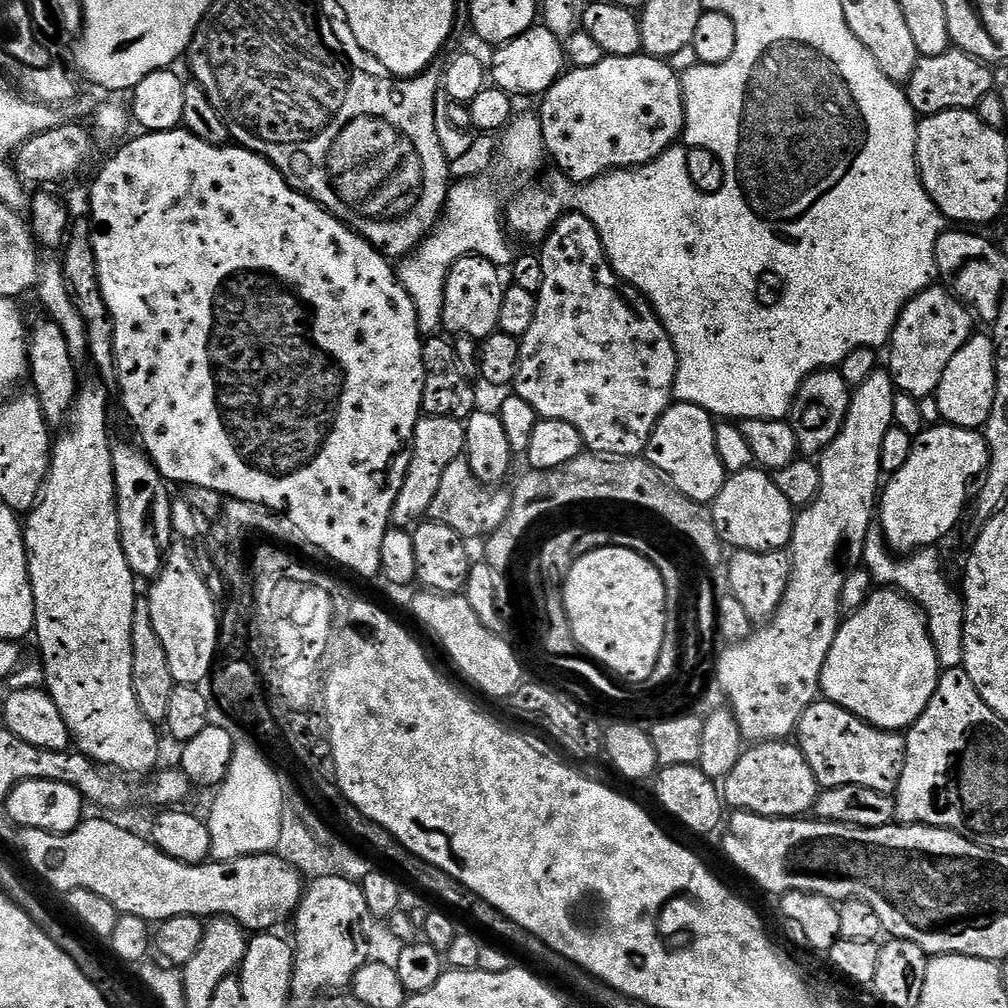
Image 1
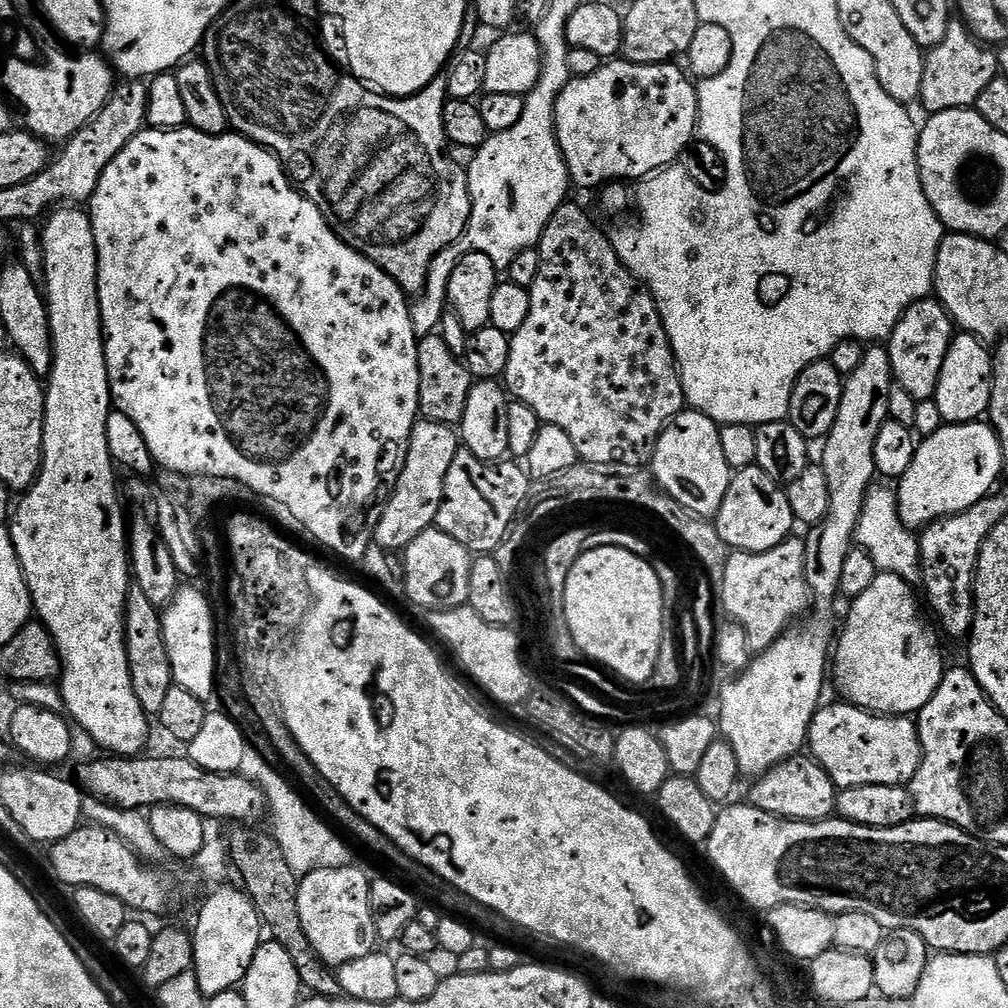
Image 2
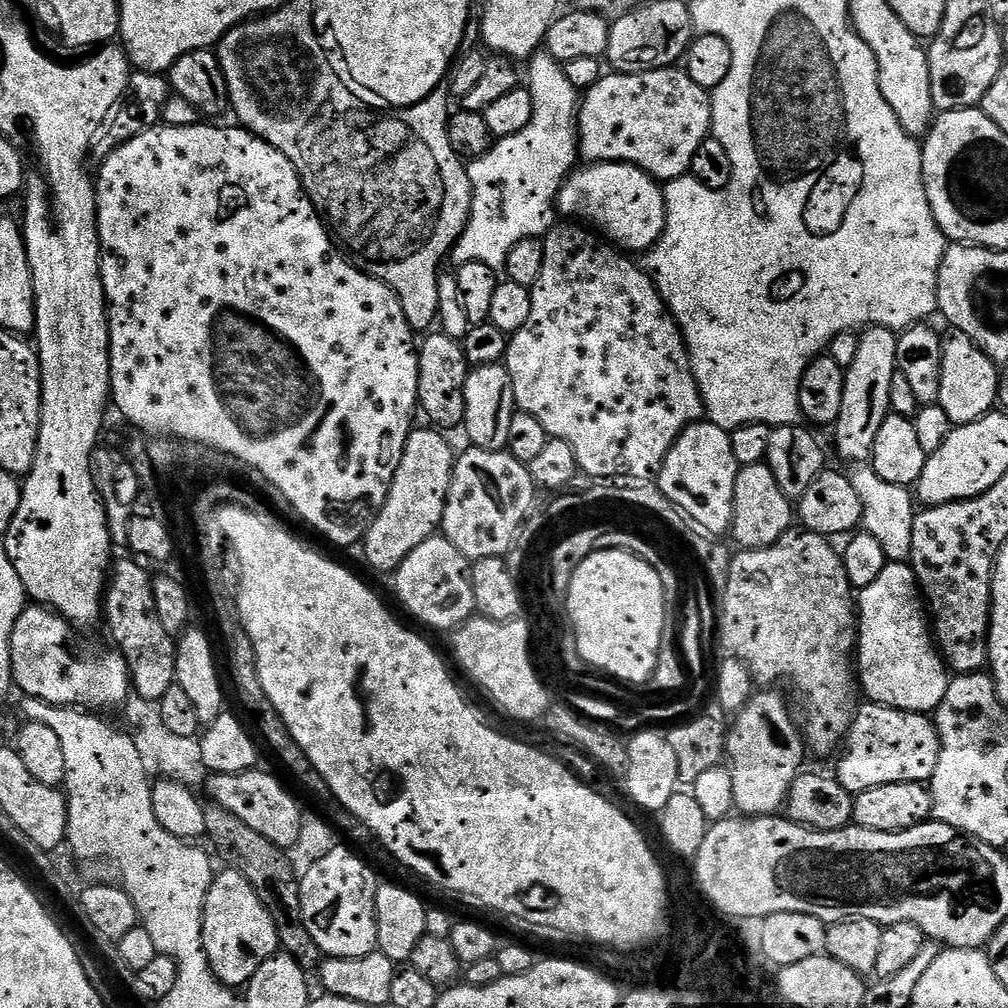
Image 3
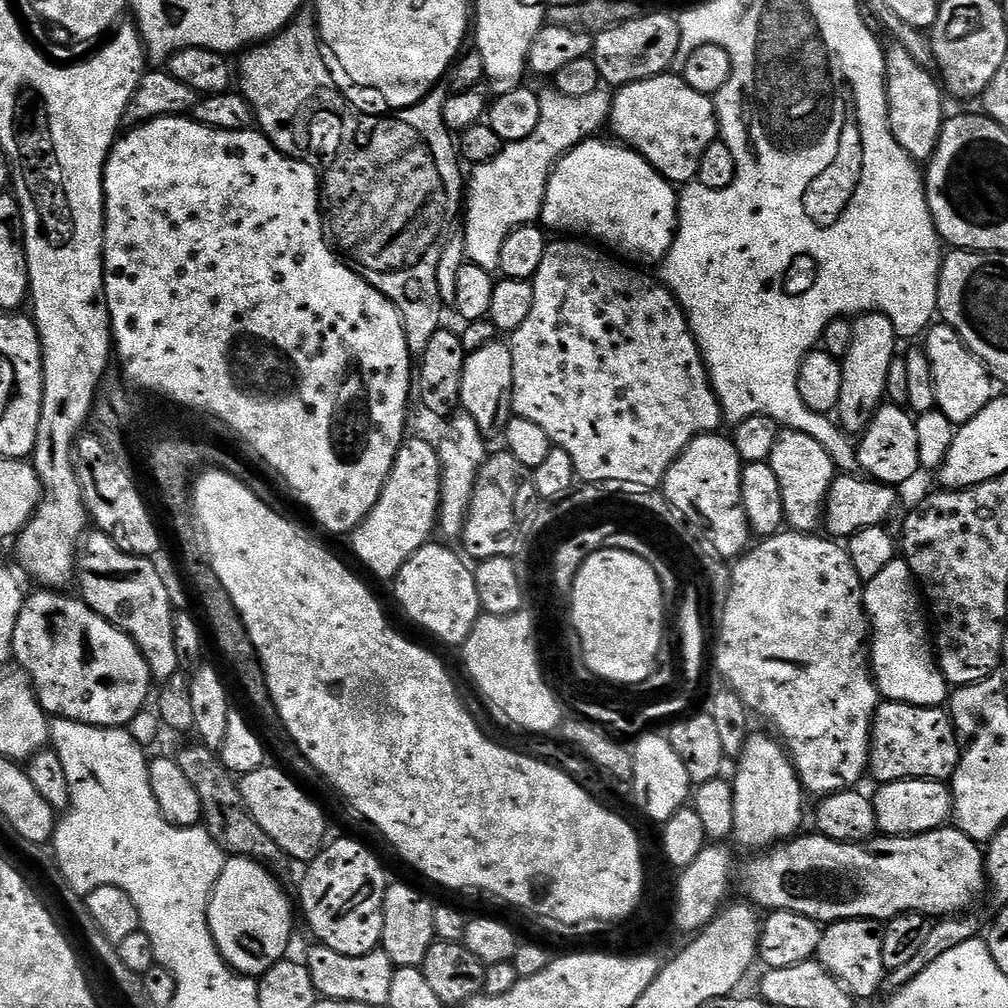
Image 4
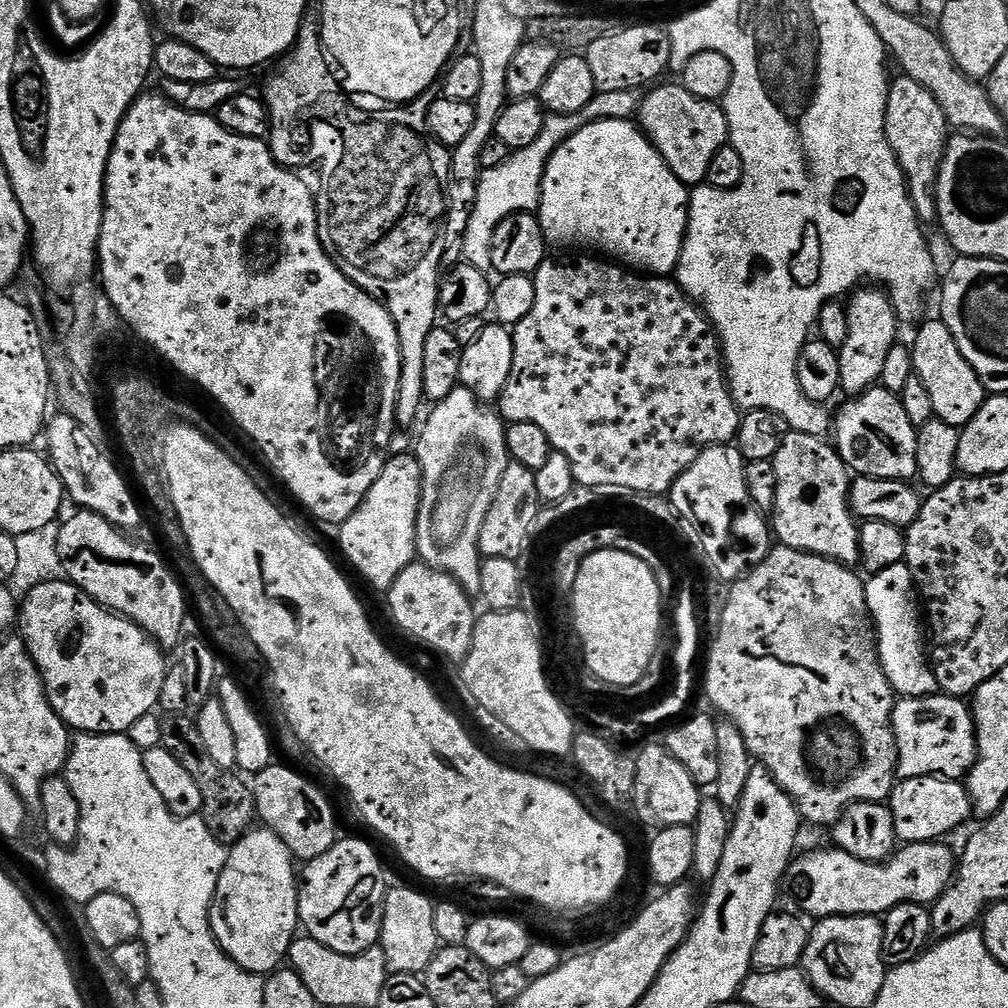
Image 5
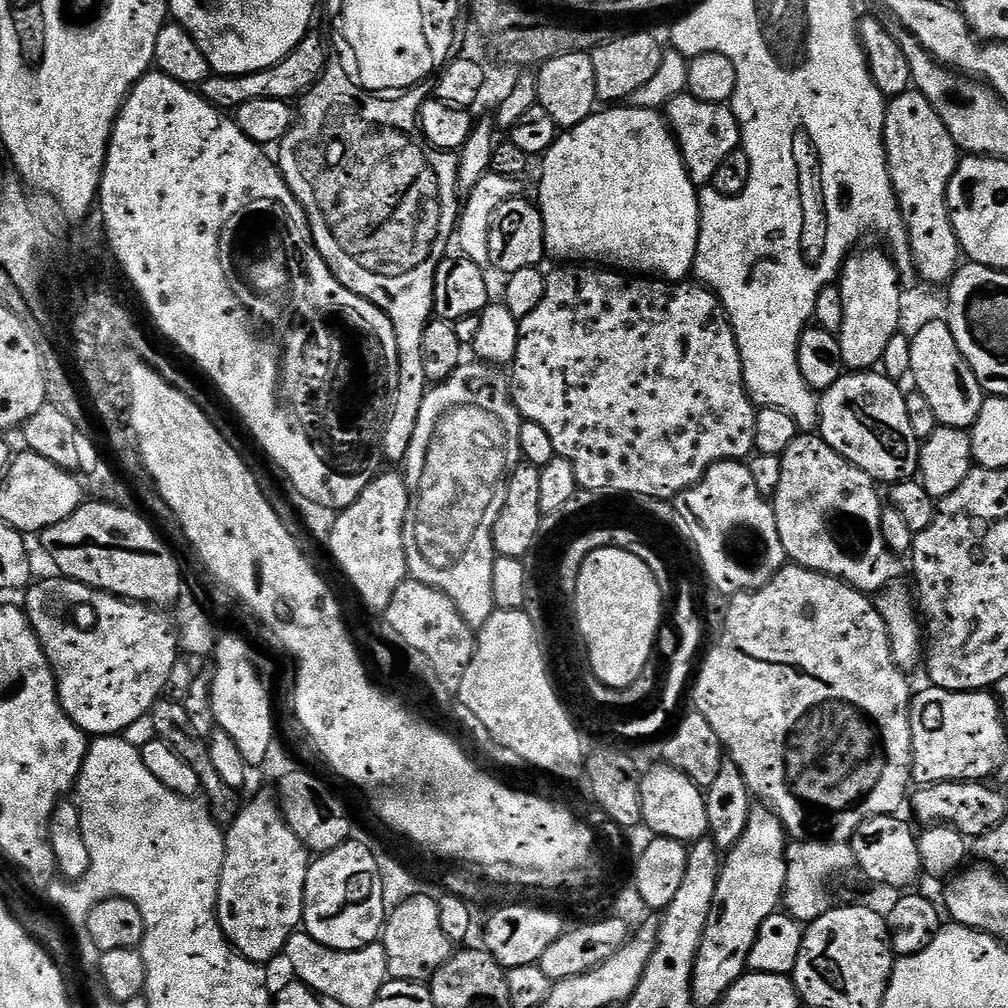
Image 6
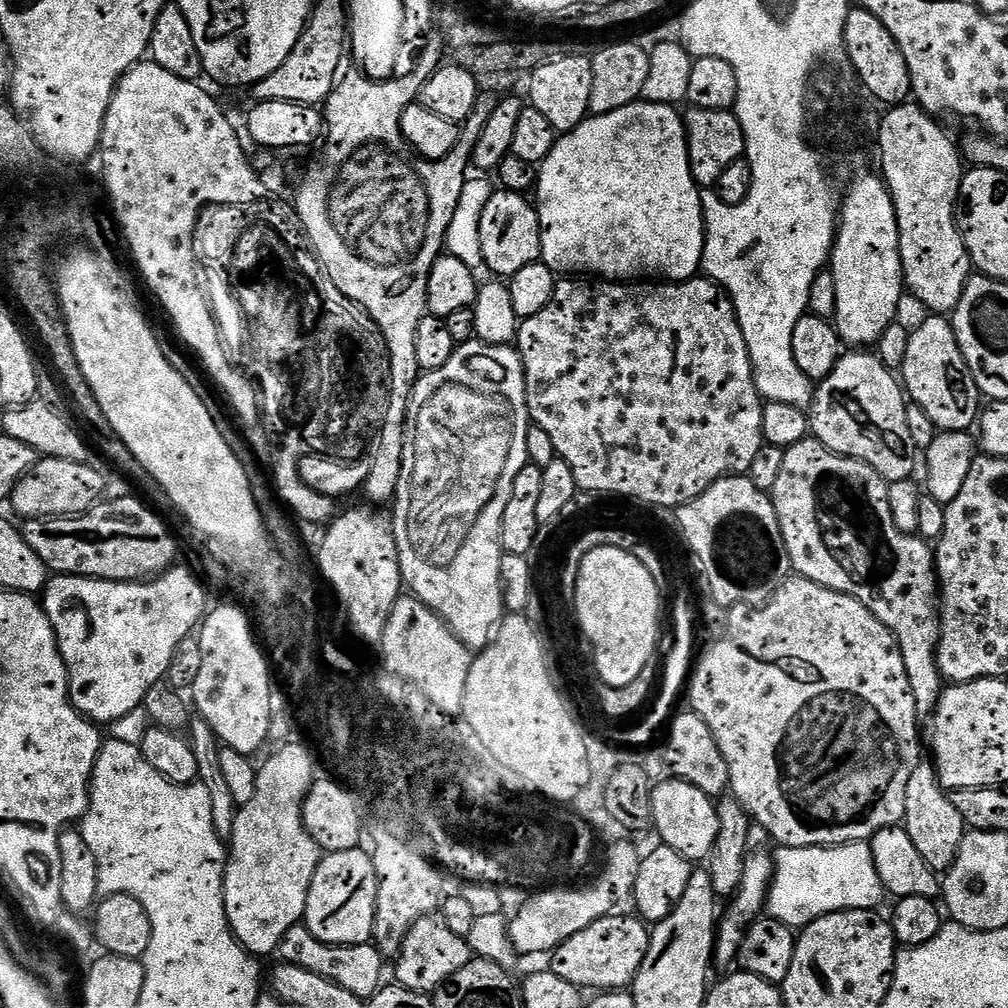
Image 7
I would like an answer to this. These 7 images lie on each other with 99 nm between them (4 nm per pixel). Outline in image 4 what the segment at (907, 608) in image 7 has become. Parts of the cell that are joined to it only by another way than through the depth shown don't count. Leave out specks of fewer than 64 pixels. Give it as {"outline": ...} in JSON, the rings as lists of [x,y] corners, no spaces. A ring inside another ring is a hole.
{"outline":[[[784,428],[778,434],[770,463],[778,477],[778,486],[782,486],[785,525],[793,532],[815,533],[824,519],[824,503],[828,491],[838,475],[836,463],[821,444],[810,438],[810,434],[802,434],[793,428]]]}

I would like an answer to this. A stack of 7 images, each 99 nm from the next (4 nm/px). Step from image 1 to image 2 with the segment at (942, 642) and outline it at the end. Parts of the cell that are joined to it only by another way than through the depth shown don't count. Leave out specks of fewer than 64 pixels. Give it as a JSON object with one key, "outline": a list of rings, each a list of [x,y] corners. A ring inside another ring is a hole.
{"outline":[[[873,486],[869,488],[862,502],[862,514],[858,518],[854,544],[855,547],[866,550],[870,558],[874,558],[877,573],[889,572],[913,586],[921,583],[920,541],[917,533],[909,530],[902,522],[898,514],[896,493],[891,487]]]}

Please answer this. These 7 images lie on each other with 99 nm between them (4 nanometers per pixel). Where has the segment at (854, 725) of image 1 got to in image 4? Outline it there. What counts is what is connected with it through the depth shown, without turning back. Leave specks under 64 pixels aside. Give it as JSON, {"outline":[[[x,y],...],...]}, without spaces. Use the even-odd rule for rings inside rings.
{"outline":[[[884,702],[876,709],[876,717],[872,720],[872,752],[868,756],[868,766],[870,776],[880,784],[914,778],[951,781],[952,775],[956,773],[961,751],[956,728],[952,725],[952,717],[943,707],[923,708],[913,704]]]}

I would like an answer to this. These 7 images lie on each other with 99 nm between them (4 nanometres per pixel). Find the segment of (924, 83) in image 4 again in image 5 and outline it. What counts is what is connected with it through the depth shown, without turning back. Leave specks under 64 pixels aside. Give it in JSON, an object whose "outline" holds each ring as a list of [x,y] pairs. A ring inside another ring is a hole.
{"outline":[[[900,74],[891,81],[888,89],[888,101],[886,102],[886,138],[890,142],[890,150],[894,150],[896,161],[900,164],[900,169],[904,171],[904,180],[908,183],[908,193],[912,199],[912,205],[916,215],[921,221],[935,221],[936,214],[936,179],[940,173],[940,163],[944,157],[944,147],[948,144],[950,135],[950,125],[948,119],[942,114],[942,106],[934,102],[934,94],[926,90],[926,86],[918,86],[908,76]]]}

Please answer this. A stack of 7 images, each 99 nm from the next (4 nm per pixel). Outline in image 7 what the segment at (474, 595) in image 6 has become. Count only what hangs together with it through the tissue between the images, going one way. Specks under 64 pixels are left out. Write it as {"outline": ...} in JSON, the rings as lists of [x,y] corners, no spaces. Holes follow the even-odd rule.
{"outline":[[[494,482],[494,490],[488,502],[484,502],[484,528],[478,534],[478,560],[474,568],[462,574],[444,574],[434,568],[450,566],[426,566],[418,562],[416,588],[411,595],[417,596],[423,604],[430,606],[452,628],[452,633],[467,648],[483,650],[492,643],[492,637],[506,615],[504,587],[502,586],[502,558],[505,550],[500,541],[502,534],[502,514],[506,514],[506,502],[510,502],[510,490],[514,482]]]}

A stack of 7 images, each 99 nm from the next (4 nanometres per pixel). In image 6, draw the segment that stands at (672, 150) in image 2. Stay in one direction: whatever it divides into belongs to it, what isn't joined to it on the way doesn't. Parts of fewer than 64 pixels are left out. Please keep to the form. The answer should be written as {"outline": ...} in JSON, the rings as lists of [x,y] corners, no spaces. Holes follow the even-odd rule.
{"outline":[[[687,94],[676,96],[666,106],[666,119],[688,168],[688,176],[697,186],[711,185],[718,165],[726,159],[726,154],[741,147],[740,123],[728,104],[702,102]]]}

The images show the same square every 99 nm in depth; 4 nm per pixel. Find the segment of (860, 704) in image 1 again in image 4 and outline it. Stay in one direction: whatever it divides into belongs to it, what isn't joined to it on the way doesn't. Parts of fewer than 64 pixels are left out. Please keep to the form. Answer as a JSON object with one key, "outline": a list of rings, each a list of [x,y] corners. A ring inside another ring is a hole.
{"outline":[[[898,558],[878,574],[878,578],[867,581],[864,590],[864,609],[870,621],[870,663],[876,688],[885,701],[897,704],[913,704],[923,708],[938,708],[947,705],[950,685],[942,674],[940,661],[936,659],[933,641],[930,639],[930,620],[926,615],[926,604],[913,576],[910,566]]]}

